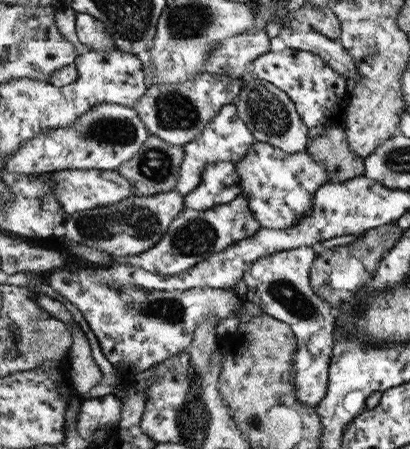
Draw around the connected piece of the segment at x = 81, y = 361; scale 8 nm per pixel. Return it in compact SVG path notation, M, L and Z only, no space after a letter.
M68 323L68 327L74 331L74 345L68 361L69 372L79 393L86 396L89 391L104 381L104 371L94 359L92 345L86 333L81 331L80 327L74 327L74 323Z

